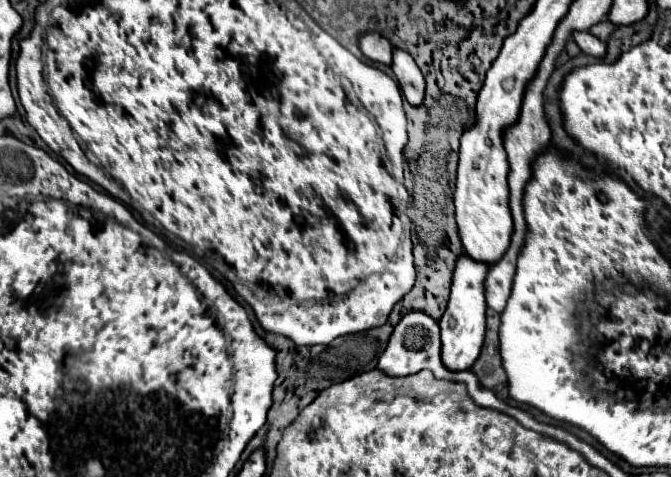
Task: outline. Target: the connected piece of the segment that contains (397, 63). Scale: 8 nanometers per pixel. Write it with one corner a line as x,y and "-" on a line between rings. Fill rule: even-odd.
394,49
392,71
394,71
398,85
404,93
404,97
408,99
408,103
420,105
422,97
424,97
424,77
422,77
418,65
414,63
414,59
406,51

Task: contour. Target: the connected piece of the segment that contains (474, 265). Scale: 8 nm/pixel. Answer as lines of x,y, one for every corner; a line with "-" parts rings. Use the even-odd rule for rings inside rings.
462,253
456,259
456,269
452,277
452,293
446,307
446,313
440,319
442,329
442,361
454,371
464,371
474,365
484,345
486,335
486,291
484,281
488,275
488,263
476,261
470,255

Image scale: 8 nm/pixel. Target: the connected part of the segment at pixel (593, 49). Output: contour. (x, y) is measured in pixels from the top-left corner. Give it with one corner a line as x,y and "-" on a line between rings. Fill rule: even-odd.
574,31
572,33
572,39
578,43
578,47
586,53
586,55
592,55
592,57
602,57
606,53
606,45
596,39
594,35
586,33
586,31

